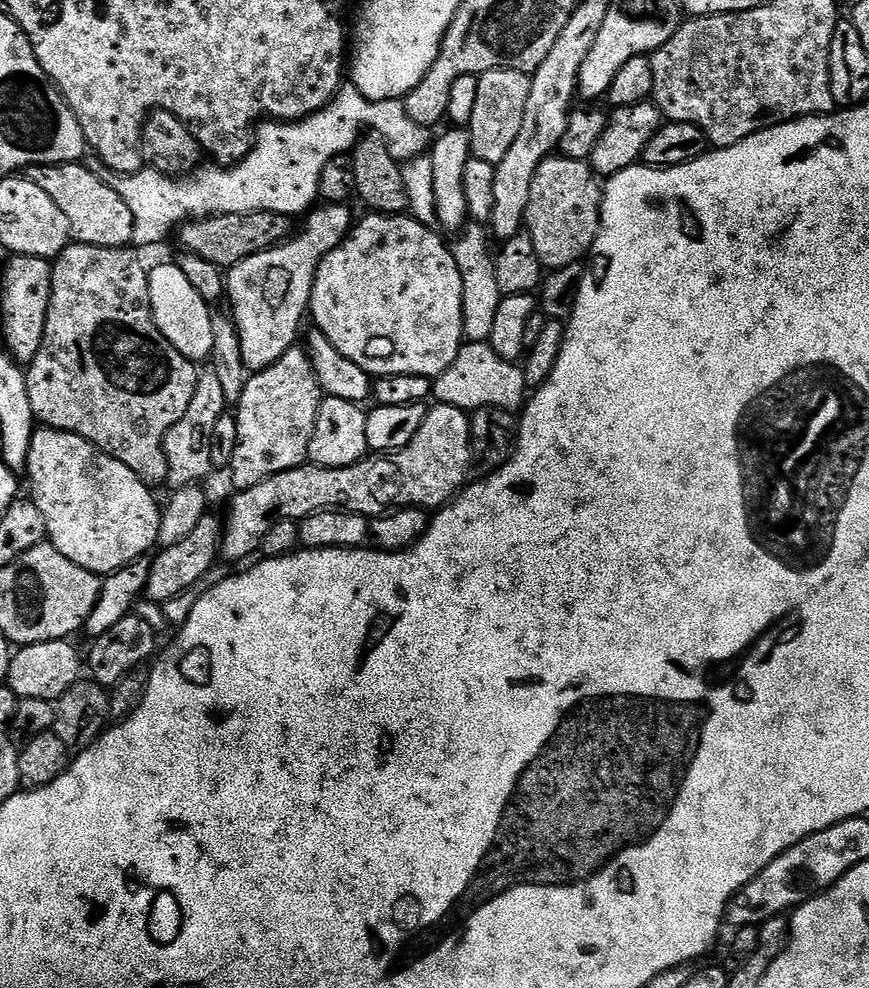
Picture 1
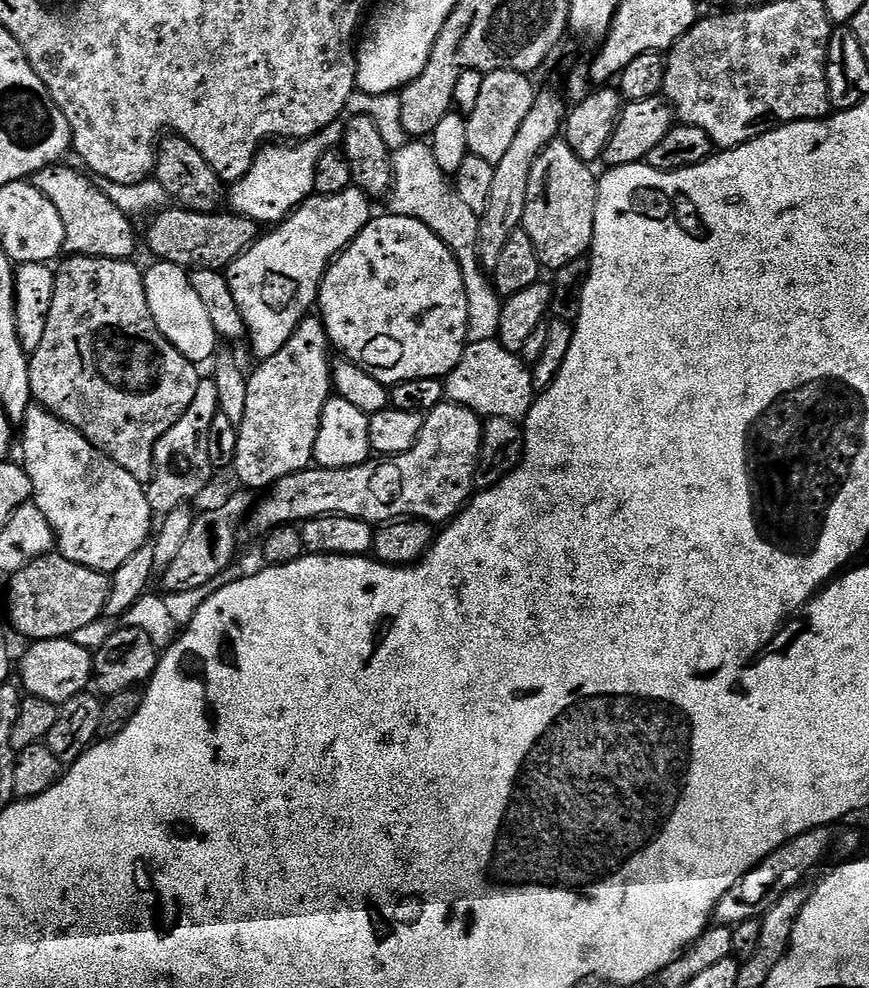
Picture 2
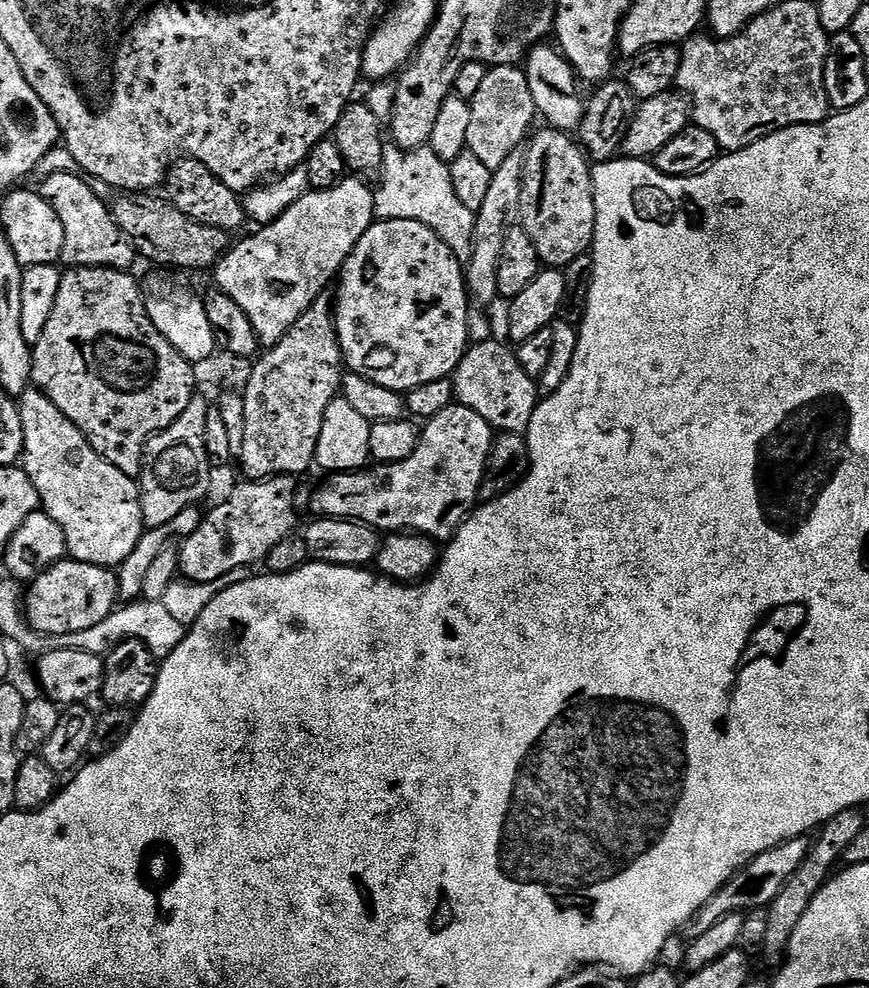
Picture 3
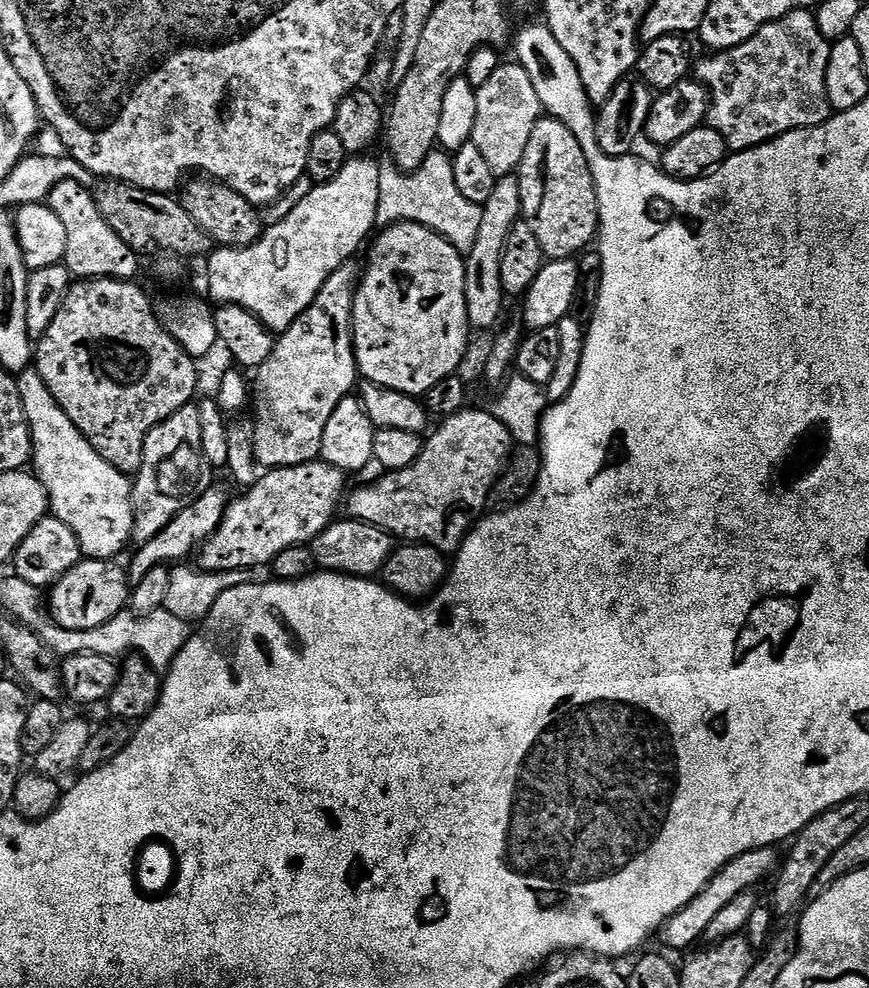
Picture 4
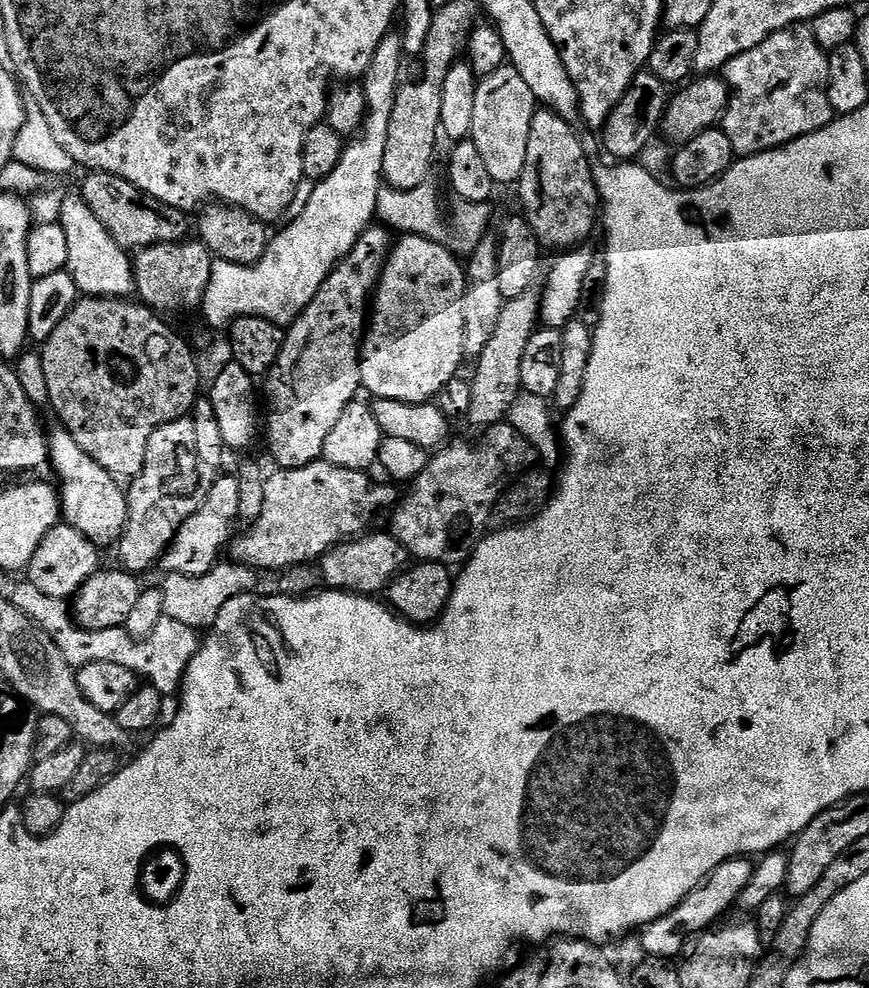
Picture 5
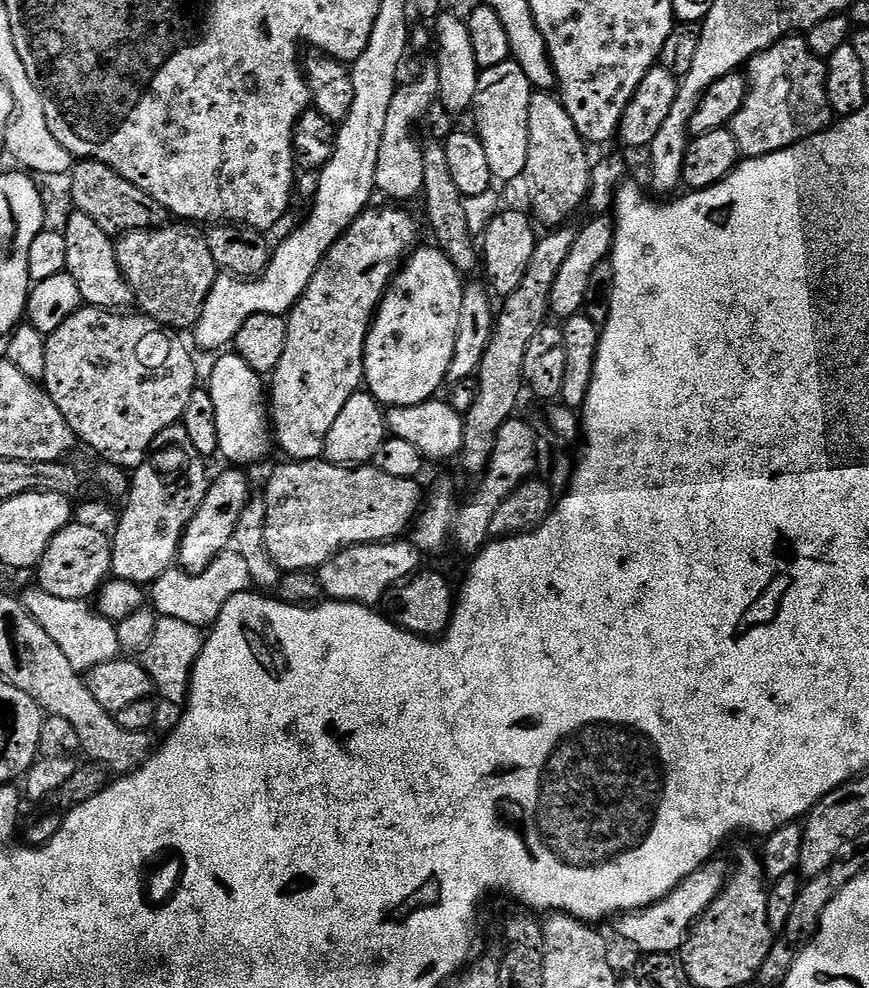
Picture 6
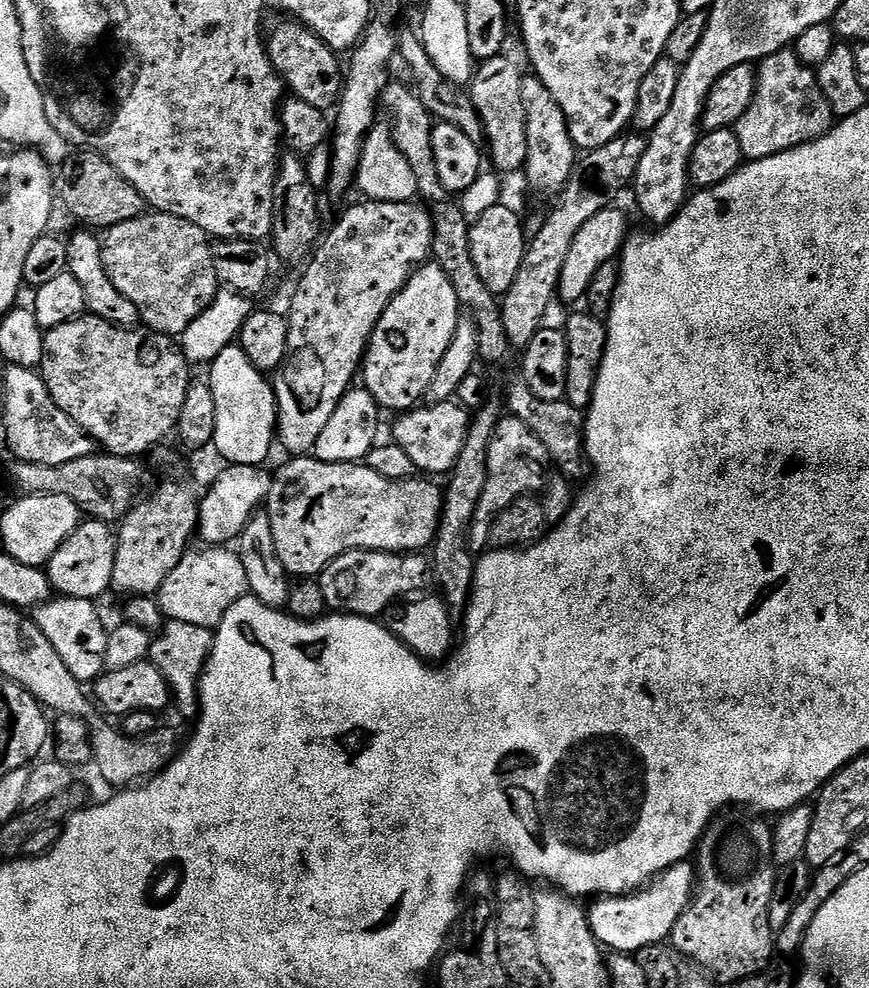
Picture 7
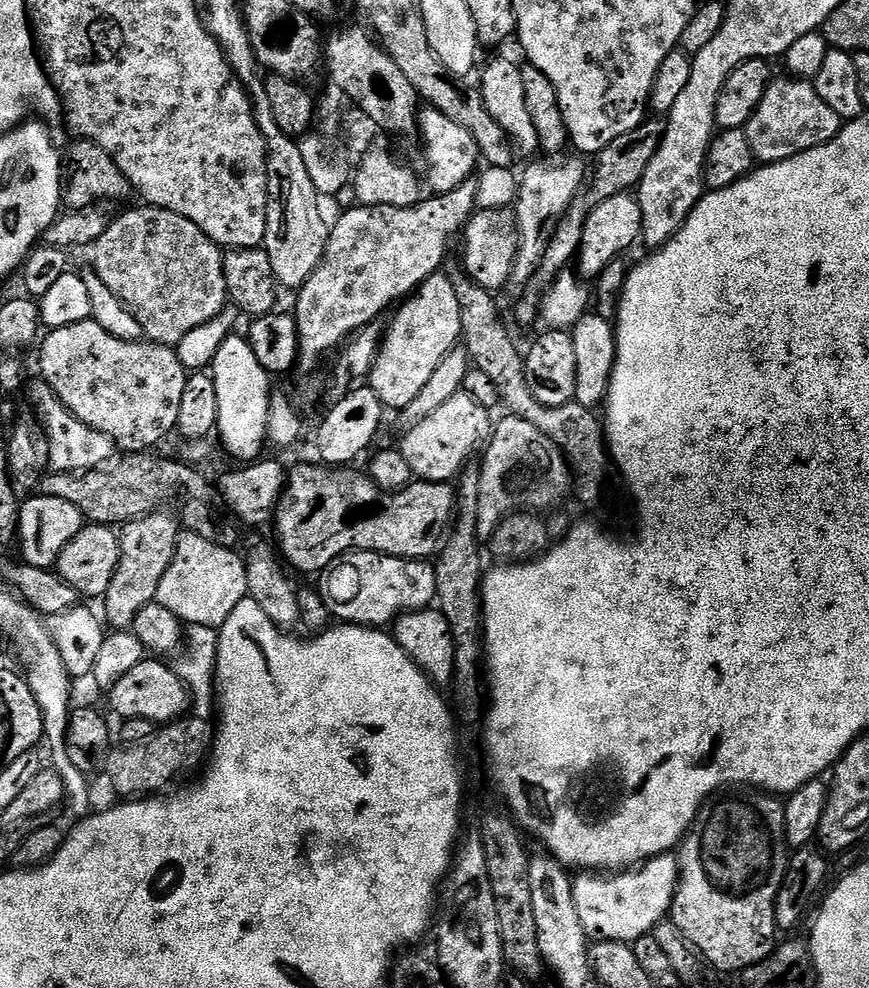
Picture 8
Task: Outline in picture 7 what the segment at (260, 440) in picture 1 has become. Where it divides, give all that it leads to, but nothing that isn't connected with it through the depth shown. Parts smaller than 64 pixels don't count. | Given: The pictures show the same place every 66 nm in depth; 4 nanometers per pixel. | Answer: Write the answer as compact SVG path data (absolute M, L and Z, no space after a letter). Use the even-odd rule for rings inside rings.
M367 198L359 201L353 208L348 208L344 212L344 217L333 226L327 229L326 235L319 241L318 247L313 251L310 259L303 265L304 277L300 280L300 285L296 288L296 297L292 300L292 312L288 316L288 359L284 361L282 367L275 373L274 387L276 394L276 426L278 429L278 444L286 451L292 452L293 457L309 455L315 449L318 437L322 435L322 429L326 427L326 422L330 422L330 417L334 415L334 410L338 402L353 387L358 373L362 368L364 353L368 350L368 341L372 339L372 331L378 326L386 306L397 296L406 286L406 282L412 273L425 263L432 256L432 214L423 203L420 202L378 202Z

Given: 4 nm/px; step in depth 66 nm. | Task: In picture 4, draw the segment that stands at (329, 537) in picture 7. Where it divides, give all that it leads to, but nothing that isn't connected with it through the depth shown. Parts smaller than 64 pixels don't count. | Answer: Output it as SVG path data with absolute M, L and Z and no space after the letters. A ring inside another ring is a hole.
M323 462L265 471L251 488L241 491L241 496L229 503L216 533L200 545L199 571L244 572L248 568L260 568L263 564L264 567L271 565L272 560L282 554L282 550L290 550L296 544L311 545L312 540L318 538L318 534L322 534L322 530L329 528L337 519L336 507L339 504L341 507L346 496L344 480L345 472Z

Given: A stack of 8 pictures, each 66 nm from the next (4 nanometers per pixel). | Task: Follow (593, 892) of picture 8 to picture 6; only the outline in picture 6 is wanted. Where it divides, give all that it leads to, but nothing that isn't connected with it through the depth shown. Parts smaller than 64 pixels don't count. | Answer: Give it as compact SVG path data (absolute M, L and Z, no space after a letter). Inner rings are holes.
M720 858L713 859L703 868L694 870L668 896L664 896L657 904L642 908L638 912L621 915L615 921L616 932L628 944L633 944L640 954L650 952L679 953L682 938L688 935L689 928L710 905L718 898L720 891L730 875L729 865L724 865Z

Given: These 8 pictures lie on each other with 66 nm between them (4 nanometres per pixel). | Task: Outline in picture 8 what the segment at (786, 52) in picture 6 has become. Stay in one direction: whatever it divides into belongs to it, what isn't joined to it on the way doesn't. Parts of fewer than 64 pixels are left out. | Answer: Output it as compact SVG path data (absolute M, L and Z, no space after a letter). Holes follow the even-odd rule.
M804 78L783 79L773 79L768 85L766 94L762 94L762 102L758 102L758 110L754 110L750 122L744 127L746 138L750 138L750 150L754 150L761 165L777 164L806 150L814 150L830 142L842 127L838 114L818 98L815 83Z

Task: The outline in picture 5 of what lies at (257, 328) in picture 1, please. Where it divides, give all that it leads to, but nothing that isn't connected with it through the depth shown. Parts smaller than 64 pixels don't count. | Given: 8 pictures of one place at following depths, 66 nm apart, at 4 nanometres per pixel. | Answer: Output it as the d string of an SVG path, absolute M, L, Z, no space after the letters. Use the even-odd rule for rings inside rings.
M385 36L362 77L368 115L360 131L351 137L342 162L334 166L334 174L313 187L306 210L298 218L287 221L285 228L269 239L266 250L253 264L213 259L202 305L204 320L210 327L227 329L239 316L261 316L281 326L291 325L312 301L324 279L373 223L376 196L384 175L382 158L386 154L390 114L394 114L396 90L402 80L400 56L405 55L404 42L396 36Z

